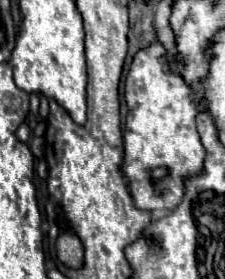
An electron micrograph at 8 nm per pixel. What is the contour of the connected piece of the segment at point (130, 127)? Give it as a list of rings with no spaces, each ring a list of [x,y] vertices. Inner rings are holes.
[[[159,42],[149,44],[133,56],[125,78],[125,100],[128,115],[123,133],[123,172],[129,182],[131,196],[135,198],[137,208],[143,210],[175,208],[181,204],[185,194],[185,180],[203,172],[205,148],[201,144],[195,118],[205,110],[205,104],[197,92],[171,70],[167,50]],[[157,166],[167,166],[169,176],[161,180],[159,186],[153,186],[149,170]]]

